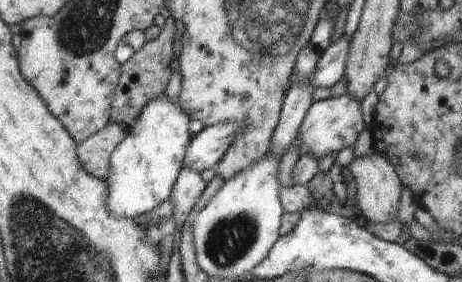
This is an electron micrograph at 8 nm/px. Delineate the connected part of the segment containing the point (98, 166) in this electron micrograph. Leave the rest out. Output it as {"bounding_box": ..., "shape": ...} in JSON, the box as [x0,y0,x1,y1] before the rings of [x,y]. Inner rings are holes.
{"bounding_box":[77,121,126,179],"shape":[[[109,121],[103,129],[81,141],[77,144],[77,157],[81,167],[93,177],[107,179],[111,155],[126,134],[126,130]]]}

